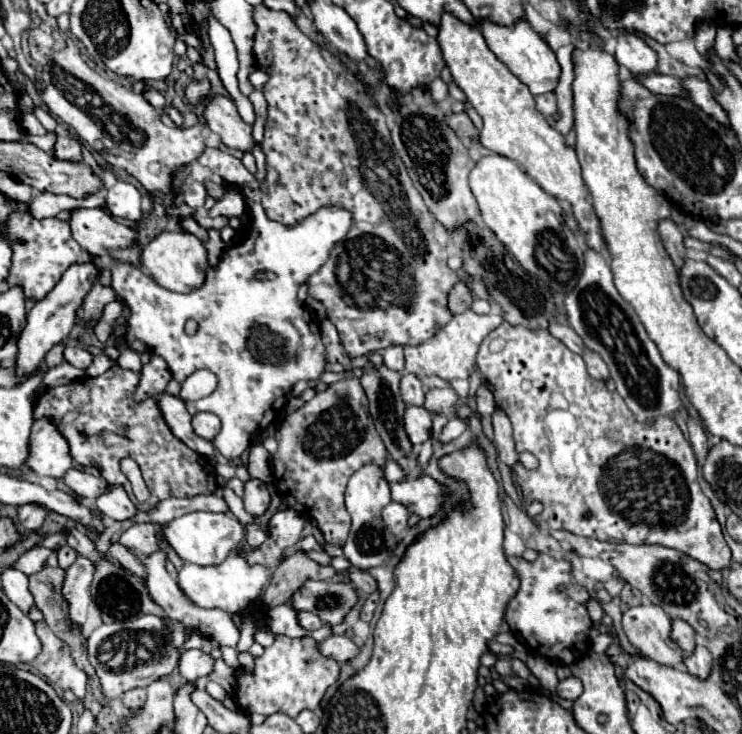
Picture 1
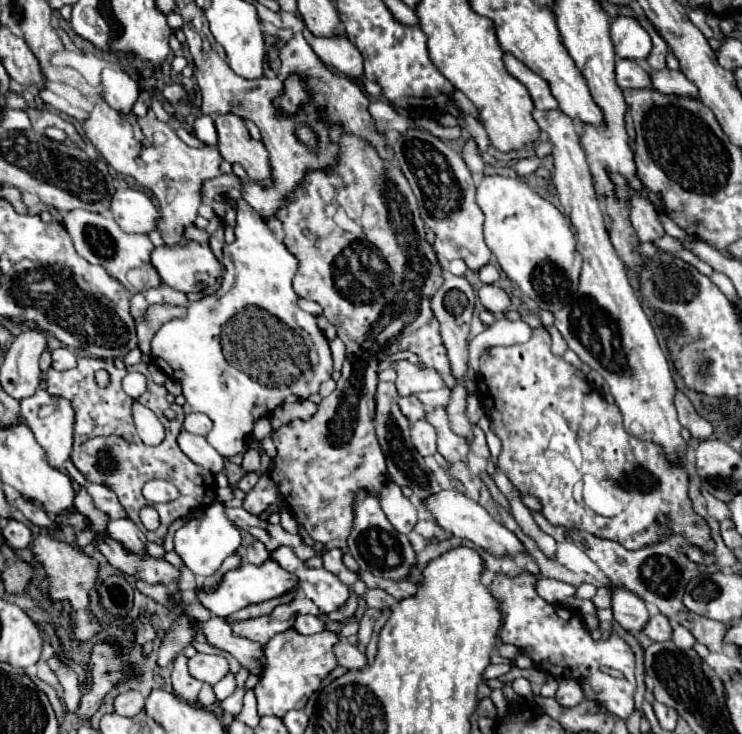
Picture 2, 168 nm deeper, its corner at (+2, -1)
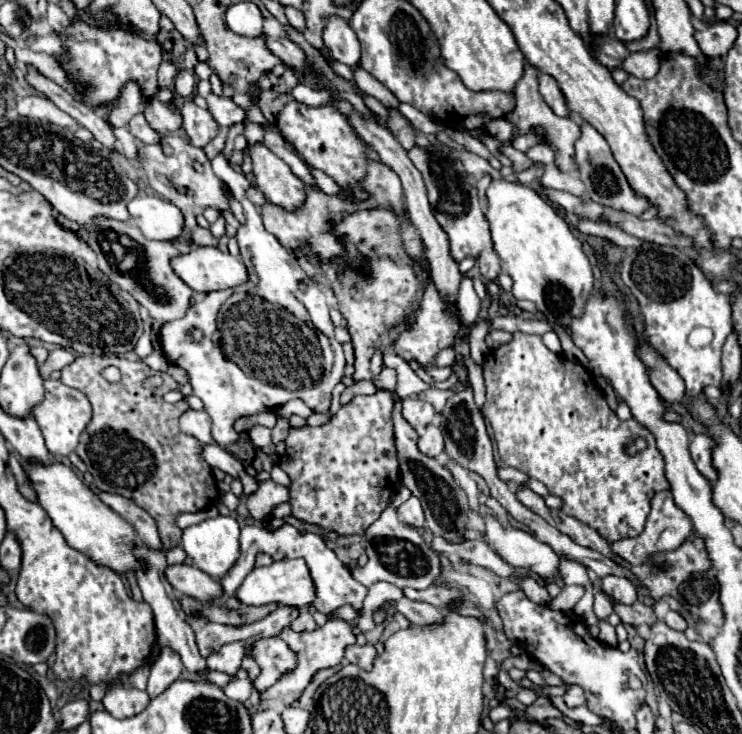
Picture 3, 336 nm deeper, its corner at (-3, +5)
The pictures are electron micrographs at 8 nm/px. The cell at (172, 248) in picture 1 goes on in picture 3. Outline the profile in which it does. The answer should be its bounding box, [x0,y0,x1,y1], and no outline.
[170,246,248,294]

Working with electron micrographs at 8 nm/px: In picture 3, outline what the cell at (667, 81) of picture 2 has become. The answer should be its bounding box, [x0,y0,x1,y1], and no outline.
[624,50,660,78]

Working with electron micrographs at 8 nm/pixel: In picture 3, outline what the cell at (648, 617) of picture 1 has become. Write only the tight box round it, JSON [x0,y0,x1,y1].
[602,576,638,604]

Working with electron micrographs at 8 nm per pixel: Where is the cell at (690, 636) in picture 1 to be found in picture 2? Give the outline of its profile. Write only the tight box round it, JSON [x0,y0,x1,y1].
[641,606,671,642]

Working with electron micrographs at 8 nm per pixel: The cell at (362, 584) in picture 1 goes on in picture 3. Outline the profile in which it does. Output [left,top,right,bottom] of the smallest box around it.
[390,598,442,626]

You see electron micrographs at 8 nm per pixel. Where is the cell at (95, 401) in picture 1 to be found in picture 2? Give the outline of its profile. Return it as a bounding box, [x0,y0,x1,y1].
[47,358,217,546]

